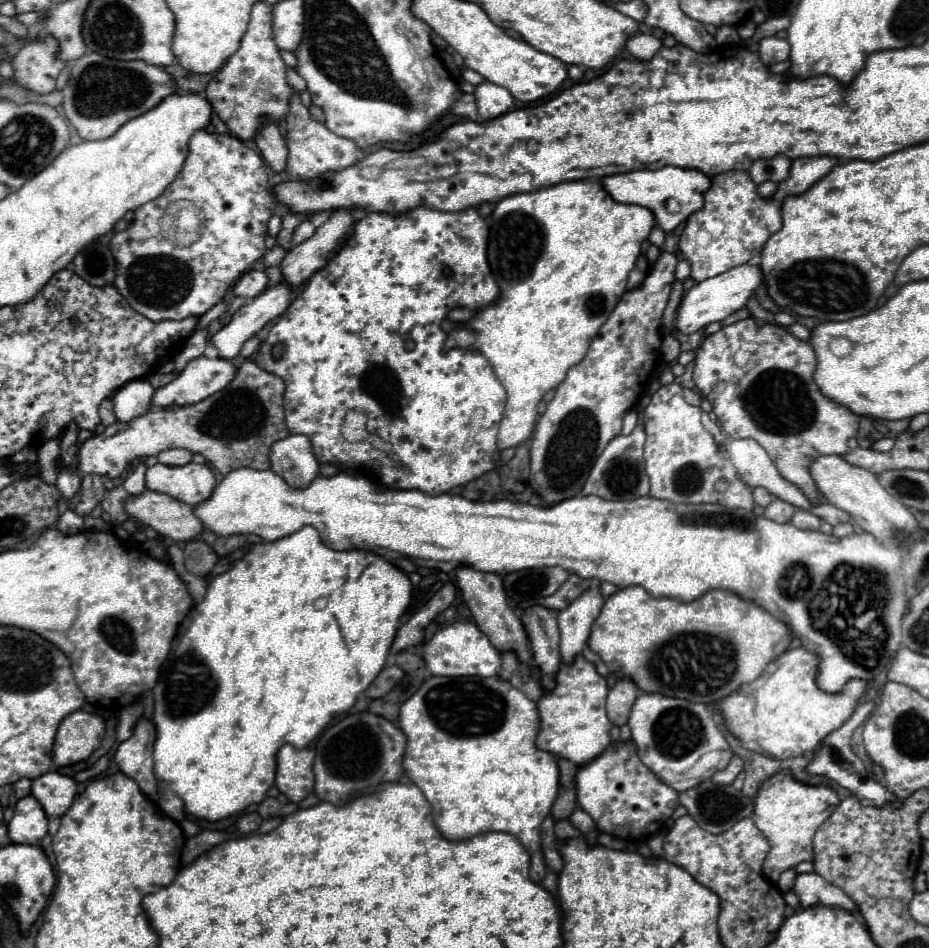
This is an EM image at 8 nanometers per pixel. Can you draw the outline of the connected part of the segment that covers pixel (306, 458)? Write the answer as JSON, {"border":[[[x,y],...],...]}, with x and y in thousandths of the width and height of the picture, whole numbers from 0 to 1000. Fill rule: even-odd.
{"border":[[[313,458],[292,470],[292,496],[315,515],[328,515],[343,500],[343,487],[335,475],[335,464]]]}

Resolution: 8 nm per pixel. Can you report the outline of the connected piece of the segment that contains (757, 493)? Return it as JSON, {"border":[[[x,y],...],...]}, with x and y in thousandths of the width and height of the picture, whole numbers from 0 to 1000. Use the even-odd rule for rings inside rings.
{"border":[[[811,515],[811,527],[813,527],[815,534],[823,536],[823,534],[828,534],[834,527],[834,523],[828,521],[823,515]]]}

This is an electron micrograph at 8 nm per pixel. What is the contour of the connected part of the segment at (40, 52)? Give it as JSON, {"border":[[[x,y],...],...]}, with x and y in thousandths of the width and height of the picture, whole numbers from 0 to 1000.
{"border":[[[59,40],[29,44],[12,65],[16,72],[16,86],[40,99],[57,97],[59,84],[70,72],[70,65],[61,61],[61,53],[64,46]]]}

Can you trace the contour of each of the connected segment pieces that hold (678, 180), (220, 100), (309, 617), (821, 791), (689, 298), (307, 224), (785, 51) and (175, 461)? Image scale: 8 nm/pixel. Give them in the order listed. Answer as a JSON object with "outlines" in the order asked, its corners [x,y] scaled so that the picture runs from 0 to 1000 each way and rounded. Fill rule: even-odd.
{"outlines":[[[[716,175],[709,179],[681,179],[675,184],[660,184],[647,188],[649,200],[668,215],[688,215],[699,219],[714,241],[714,245],[727,243],[742,226],[750,224],[757,217],[757,205],[763,198],[763,188],[752,179],[735,179],[729,175]]],[[[277,2],[270,13],[270,23],[259,42],[257,53],[238,70],[238,74],[227,82],[221,93],[221,103],[234,118],[234,122],[244,131],[244,135],[257,148],[272,148],[277,137],[285,127],[300,129],[311,118],[311,105],[315,93],[309,89],[309,70],[296,46],[292,32],[294,8],[285,2]]],[[[328,555],[322,561],[290,574],[272,574],[262,591],[253,593],[249,601],[231,608],[225,614],[219,635],[214,635],[201,650],[201,662],[193,667],[182,694],[173,703],[171,717],[165,726],[165,764],[169,770],[169,778],[165,785],[165,816],[169,825],[193,840],[197,844],[199,857],[210,861],[212,865],[234,867],[262,857],[268,848],[279,848],[296,825],[296,797],[300,789],[305,785],[313,785],[320,789],[333,787],[341,778],[341,774],[358,759],[358,755],[374,751],[382,743],[384,734],[393,730],[395,724],[406,715],[406,711],[414,703],[414,694],[425,673],[429,652],[442,637],[442,622],[445,618],[440,610],[410,586],[393,580],[356,580],[346,574],[343,563],[337,555]]],[[[839,814],[821,825],[813,842],[811,867],[830,888],[830,897],[821,909],[821,922],[826,924],[826,928],[836,930],[841,920],[856,916],[864,907],[875,907],[875,880],[895,861],[903,847],[904,842],[899,833],[890,829],[867,829],[862,825],[856,825],[847,814]]],[[[798,278],[793,283],[787,283],[774,291],[767,291],[763,295],[757,295],[752,300],[748,300],[735,314],[731,327],[729,327],[729,348],[735,352],[744,352],[750,348],[757,348],[761,342],[765,340],[776,340],[780,338],[785,331],[798,327],[804,323],[804,316],[811,312],[811,308],[815,308],[817,302],[823,300],[823,291],[821,285],[817,281],[808,281],[808,278]]],[[[328,232],[328,234],[324,234],[324,236],[320,238],[318,247],[315,247],[315,257],[320,259],[320,257],[328,255],[330,251],[335,251],[335,249],[337,249],[337,245],[339,245],[339,236],[337,236],[335,232]]],[[[834,38],[819,40],[819,44],[817,44],[817,61],[826,70],[834,68],[834,65],[845,65],[849,61],[849,53],[851,53],[849,44],[834,40]]],[[[193,473],[178,475],[169,481],[171,489],[178,489],[178,492],[197,492],[197,489],[203,489],[206,483],[208,483],[208,479],[203,475],[193,475]]]]}

